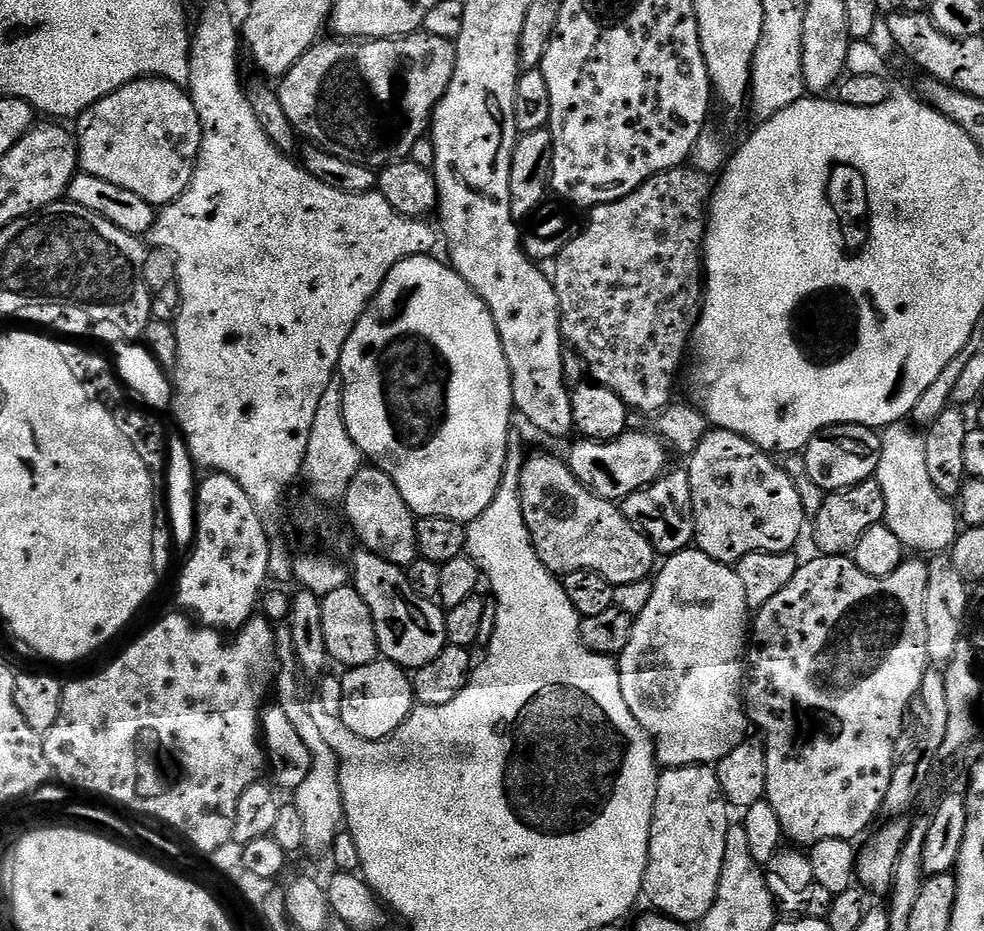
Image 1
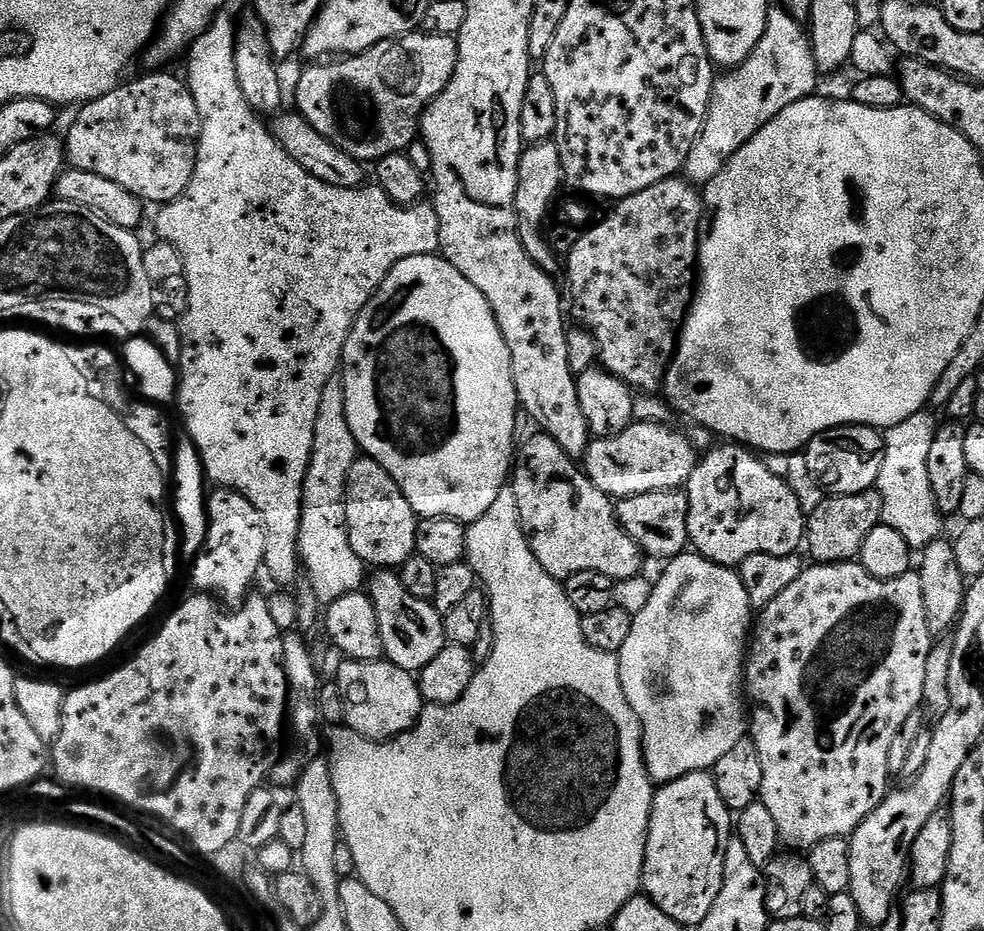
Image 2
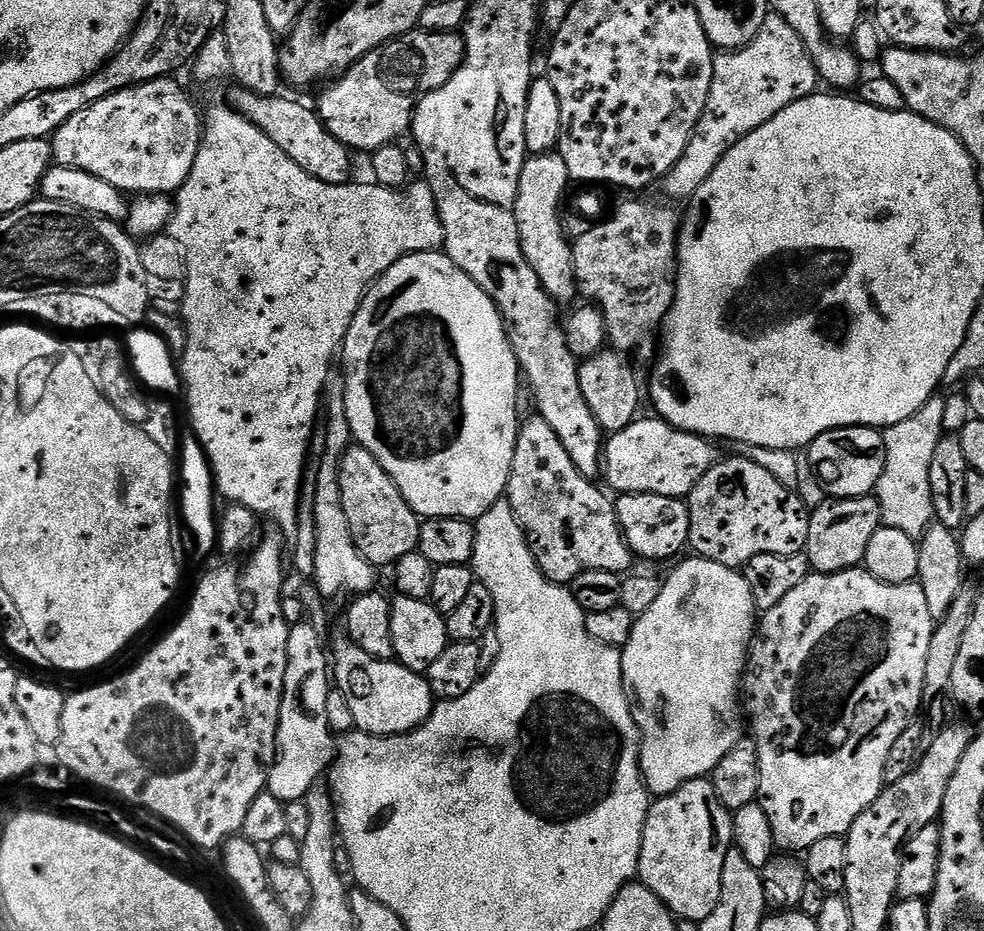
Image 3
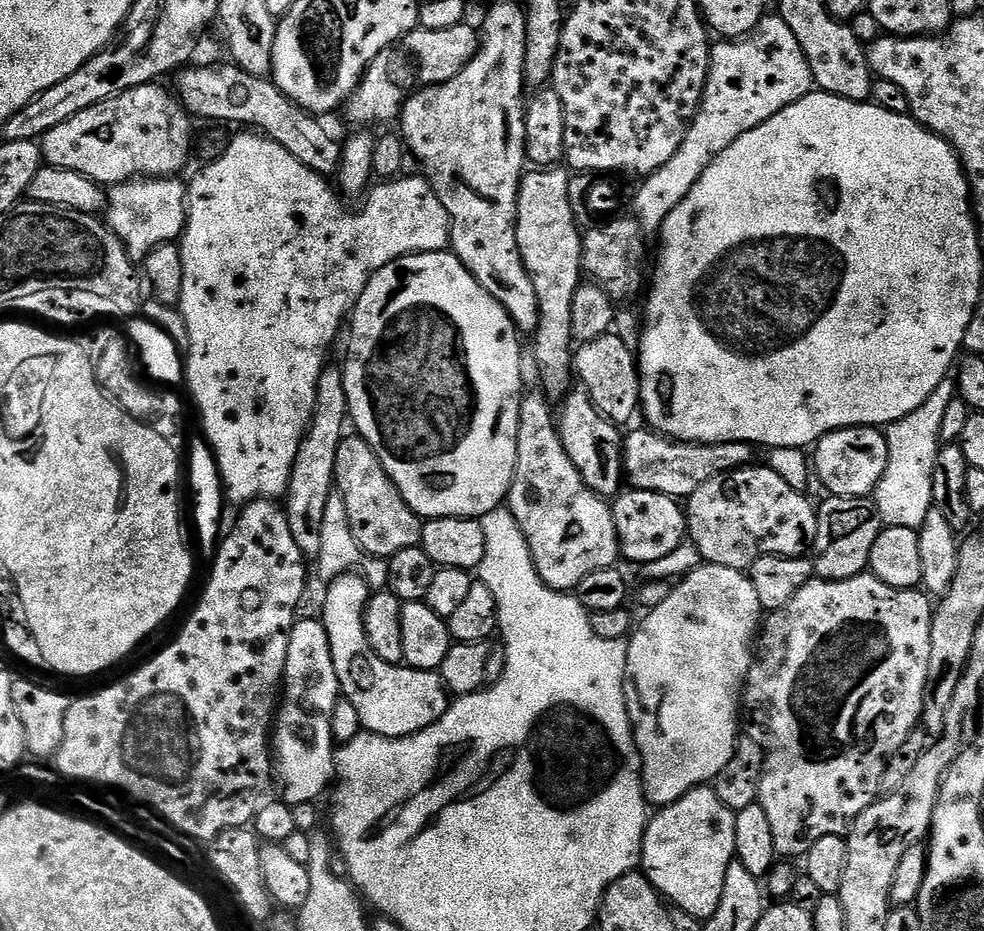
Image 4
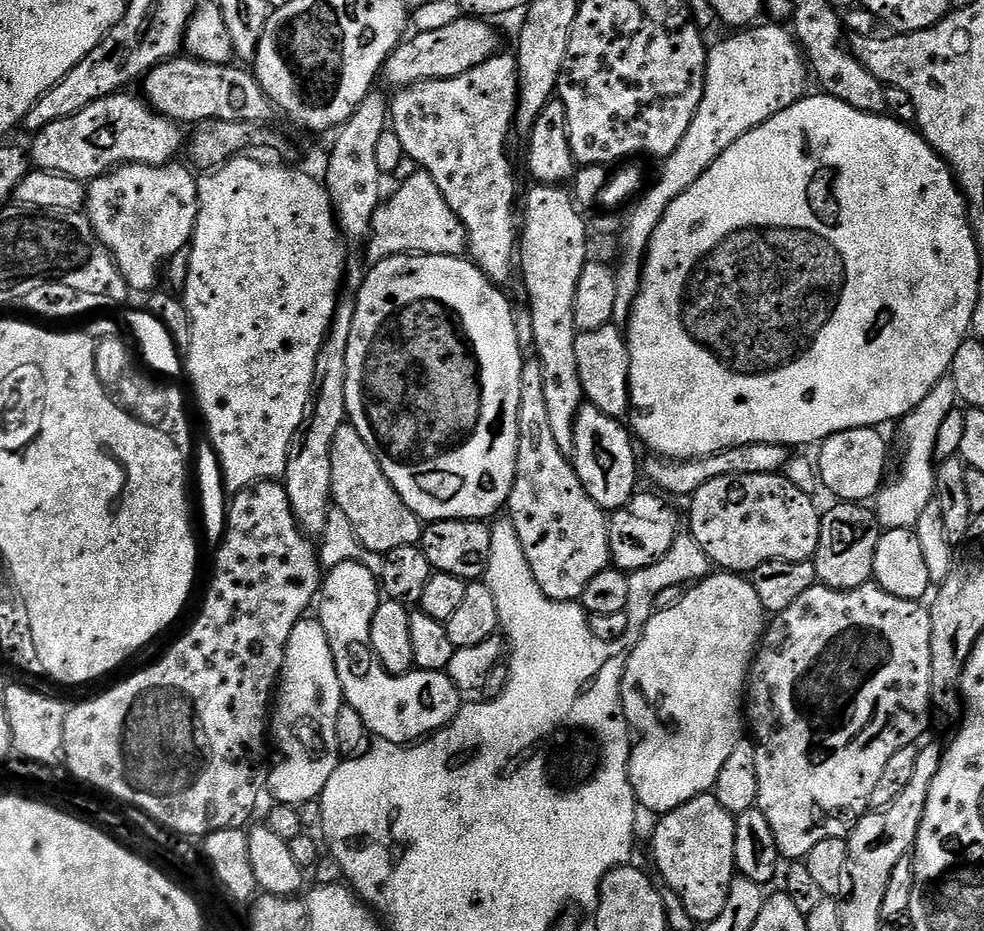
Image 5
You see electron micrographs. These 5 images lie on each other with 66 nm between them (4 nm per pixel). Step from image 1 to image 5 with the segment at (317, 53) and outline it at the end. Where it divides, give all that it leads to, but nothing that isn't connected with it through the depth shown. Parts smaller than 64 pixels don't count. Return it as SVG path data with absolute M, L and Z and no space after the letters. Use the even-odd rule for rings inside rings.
M461 18L458 22L450 22L443 30L430 30L429 32L416 32L413 40L405 39L400 47L388 57L387 67L396 72L416 72L415 79L421 80L449 80L463 72L469 72L474 66L486 62L491 56L497 55L500 40L491 28L491 23L480 18Z

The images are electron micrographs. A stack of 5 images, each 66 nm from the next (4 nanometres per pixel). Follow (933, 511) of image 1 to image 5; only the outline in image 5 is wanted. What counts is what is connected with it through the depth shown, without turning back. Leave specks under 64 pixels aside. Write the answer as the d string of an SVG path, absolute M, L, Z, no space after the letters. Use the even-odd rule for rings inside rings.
M950 378L939 380L910 410L904 415L904 419L899 421L900 436L904 439L904 457L900 460L900 473L896 476L896 481L885 483L874 497L874 511L876 520L881 529L902 530L903 528L915 529L918 518L922 518L922 510L930 506L930 502L936 495L936 465L938 463L934 454L934 442L938 442L938 429L946 419L946 414L950 410L958 407L954 382Z

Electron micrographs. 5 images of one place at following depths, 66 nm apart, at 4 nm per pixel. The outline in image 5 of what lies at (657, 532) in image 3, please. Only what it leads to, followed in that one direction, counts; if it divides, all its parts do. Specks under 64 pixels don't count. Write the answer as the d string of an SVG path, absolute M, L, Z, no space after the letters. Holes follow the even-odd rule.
M637 491L631 502L608 516L611 563L622 572L631 574L654 566L654 562L666 558L666 550L670 550L677 536L681 535L681 517L680 520L676 517L675 510L667 504L669 501L663 495L652 492Z

